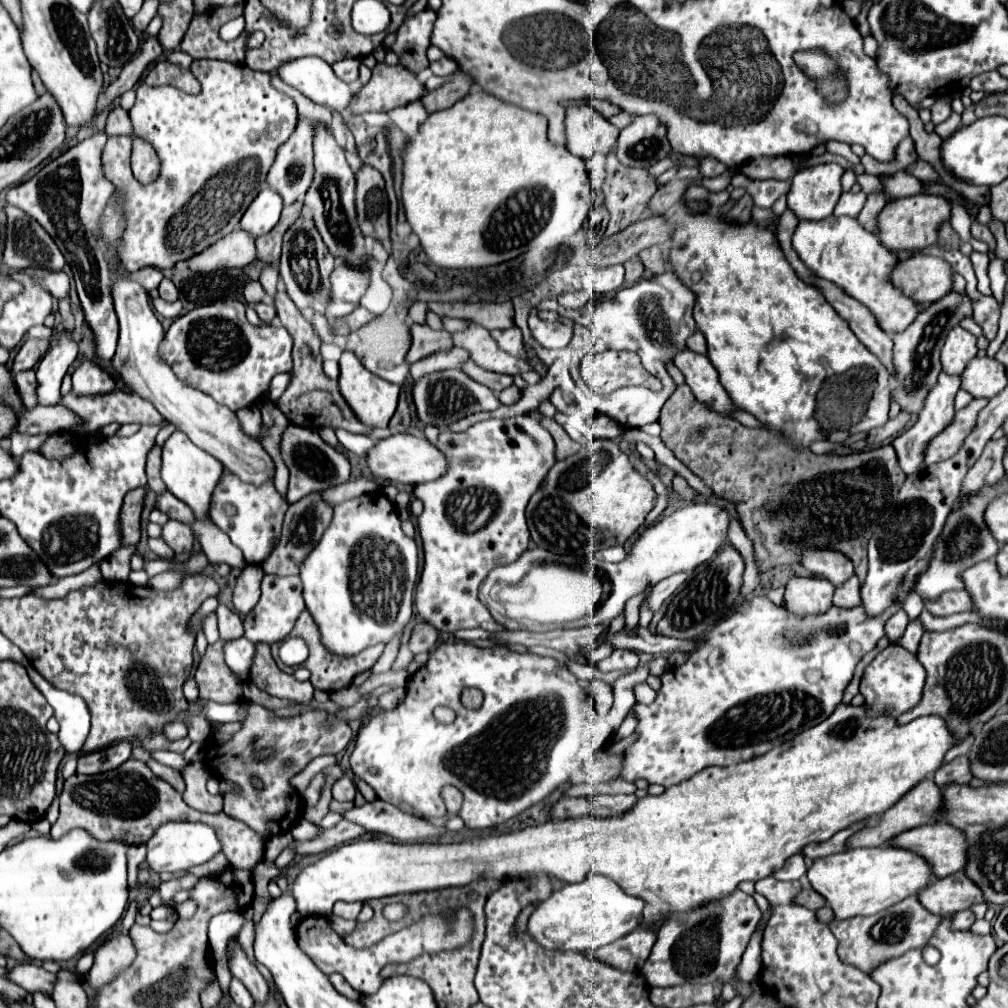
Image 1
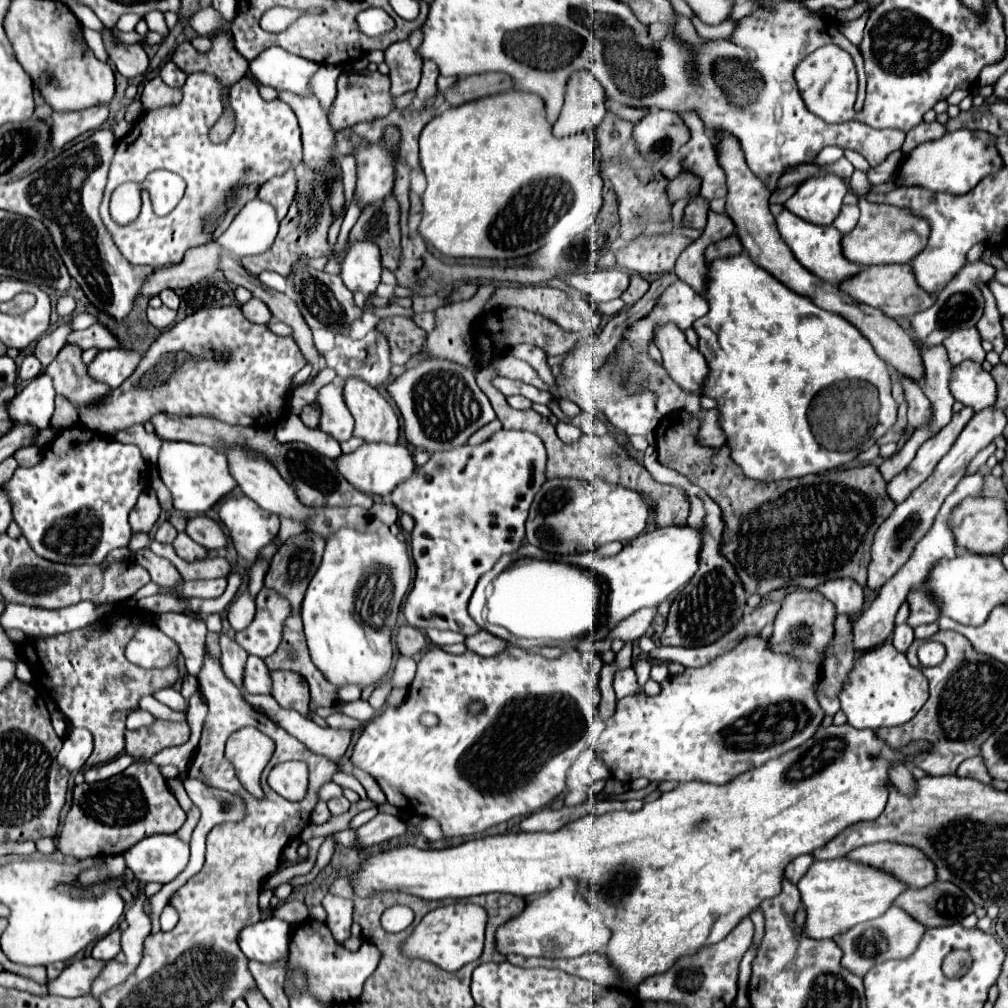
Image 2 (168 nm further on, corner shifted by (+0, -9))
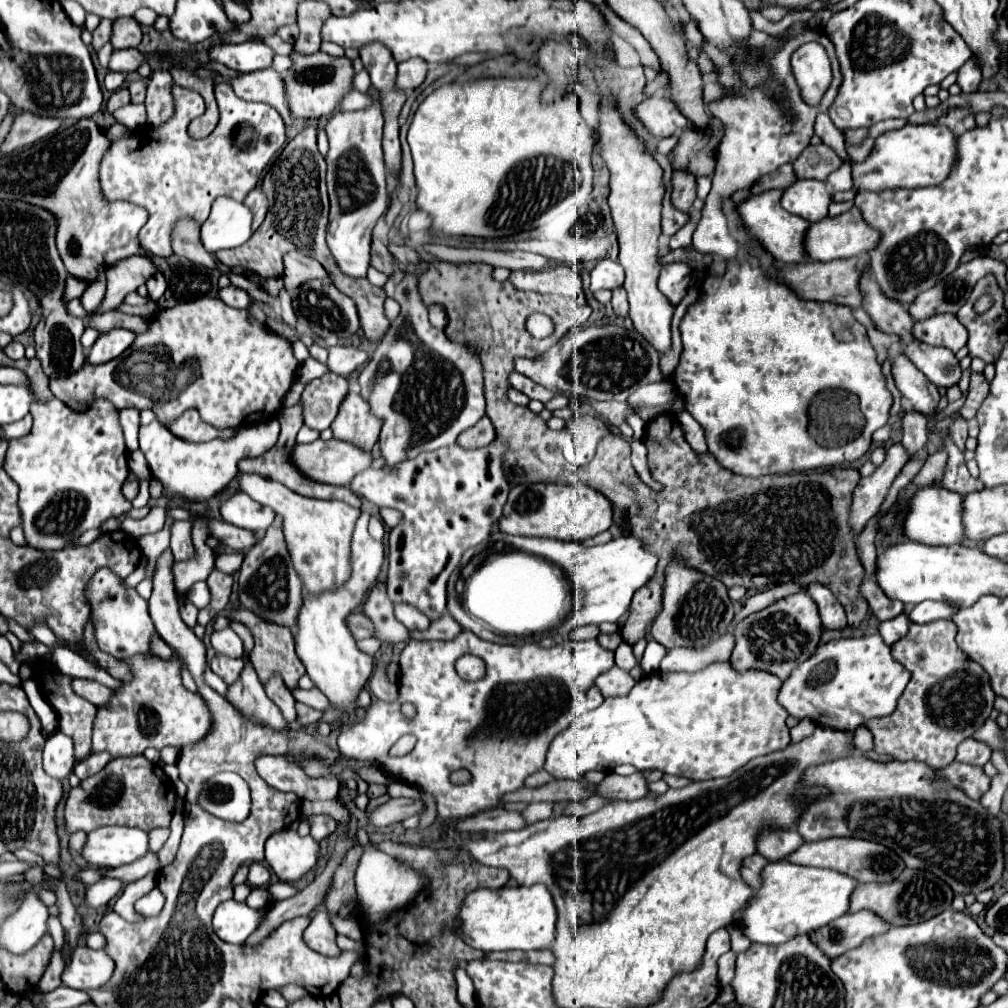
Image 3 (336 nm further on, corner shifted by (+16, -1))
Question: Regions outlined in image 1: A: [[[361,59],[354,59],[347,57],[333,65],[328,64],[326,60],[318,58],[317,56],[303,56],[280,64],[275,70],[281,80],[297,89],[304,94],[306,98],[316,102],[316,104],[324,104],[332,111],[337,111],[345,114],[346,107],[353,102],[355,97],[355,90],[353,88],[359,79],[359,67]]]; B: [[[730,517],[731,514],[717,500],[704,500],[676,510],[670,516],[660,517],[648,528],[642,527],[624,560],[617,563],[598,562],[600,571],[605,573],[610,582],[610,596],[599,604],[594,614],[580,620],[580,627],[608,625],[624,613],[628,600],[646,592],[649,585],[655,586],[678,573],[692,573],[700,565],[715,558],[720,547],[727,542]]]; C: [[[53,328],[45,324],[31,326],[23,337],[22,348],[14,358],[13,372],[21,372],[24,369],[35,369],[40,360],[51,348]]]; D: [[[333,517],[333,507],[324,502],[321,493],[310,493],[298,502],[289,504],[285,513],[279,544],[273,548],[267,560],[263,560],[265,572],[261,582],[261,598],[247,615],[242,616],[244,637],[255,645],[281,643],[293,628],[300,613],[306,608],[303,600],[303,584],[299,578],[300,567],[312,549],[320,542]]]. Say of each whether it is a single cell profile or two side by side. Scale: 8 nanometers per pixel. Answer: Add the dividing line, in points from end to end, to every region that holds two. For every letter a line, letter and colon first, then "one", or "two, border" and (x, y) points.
A: two, border (332, 65), (333, 71), (352, 86)
B: one
C: two, border (51, 337), (33, 336), (23, 341)
D: two, border (265, 574), (271, 573), (280, 576), (298, 575)

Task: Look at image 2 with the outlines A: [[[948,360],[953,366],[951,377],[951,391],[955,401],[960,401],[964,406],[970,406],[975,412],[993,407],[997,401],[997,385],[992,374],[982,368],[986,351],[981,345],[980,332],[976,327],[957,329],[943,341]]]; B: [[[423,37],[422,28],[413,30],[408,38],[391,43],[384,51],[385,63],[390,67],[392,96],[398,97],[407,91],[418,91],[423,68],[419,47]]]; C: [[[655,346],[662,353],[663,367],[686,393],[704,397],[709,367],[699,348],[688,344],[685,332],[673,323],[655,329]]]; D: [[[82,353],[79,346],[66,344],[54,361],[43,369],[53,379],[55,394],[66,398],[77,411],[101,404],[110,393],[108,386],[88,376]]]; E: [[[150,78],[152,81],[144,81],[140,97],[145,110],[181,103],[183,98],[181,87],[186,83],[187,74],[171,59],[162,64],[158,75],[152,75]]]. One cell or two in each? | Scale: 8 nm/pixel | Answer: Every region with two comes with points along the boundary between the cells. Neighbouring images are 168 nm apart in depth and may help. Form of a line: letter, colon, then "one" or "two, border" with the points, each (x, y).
A: two, border (980, 364), (966, 359), (953, 366)
B: one
C: one
D: one
E: two, border (157, 75), (169, 86), (180, 88)

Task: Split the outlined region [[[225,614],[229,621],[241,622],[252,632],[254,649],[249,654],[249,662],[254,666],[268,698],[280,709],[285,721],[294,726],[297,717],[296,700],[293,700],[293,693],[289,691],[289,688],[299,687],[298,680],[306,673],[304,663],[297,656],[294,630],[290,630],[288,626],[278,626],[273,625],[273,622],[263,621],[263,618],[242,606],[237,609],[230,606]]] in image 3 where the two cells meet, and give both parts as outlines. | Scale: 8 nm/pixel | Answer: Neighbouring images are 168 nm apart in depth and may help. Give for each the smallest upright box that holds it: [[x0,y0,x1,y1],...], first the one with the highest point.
[[225,606,306,688],[263,674,297,726]]

